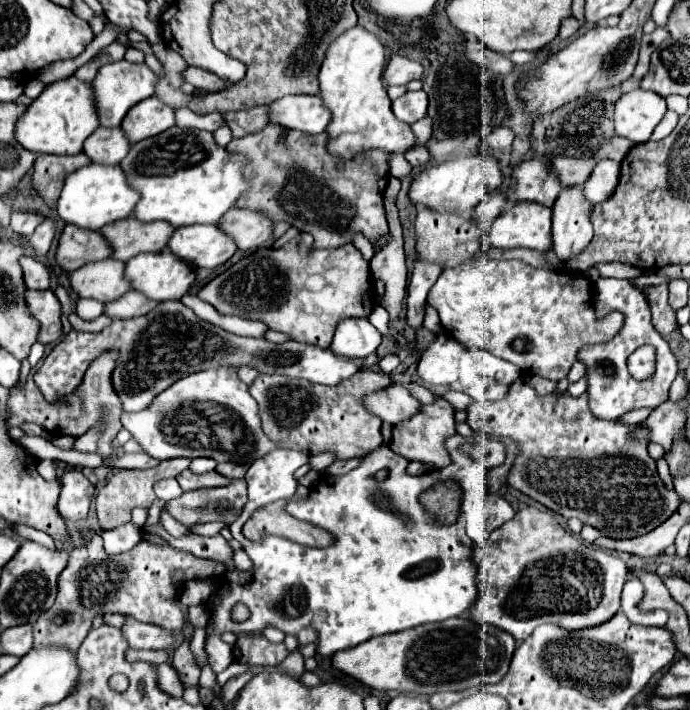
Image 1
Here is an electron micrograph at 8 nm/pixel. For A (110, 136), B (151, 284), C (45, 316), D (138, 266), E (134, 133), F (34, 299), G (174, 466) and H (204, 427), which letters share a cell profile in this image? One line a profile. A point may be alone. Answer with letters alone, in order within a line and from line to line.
A
B D
C F
E
G
H

